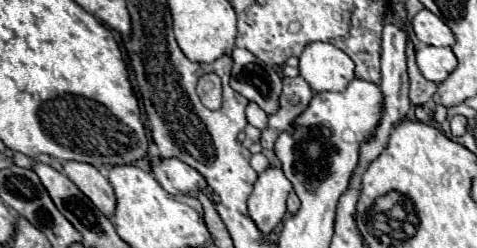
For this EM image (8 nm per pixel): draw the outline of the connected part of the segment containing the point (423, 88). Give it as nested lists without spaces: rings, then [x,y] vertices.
[[[410,39],[407,41],[406,57],[409,77],[409,101],[413,105],[425,105],[425,103],[431,101],[437,85],[433,81],[427,81],[421,75],[421,71],[419,71],[417,63],[415,63],[415,50]]]

